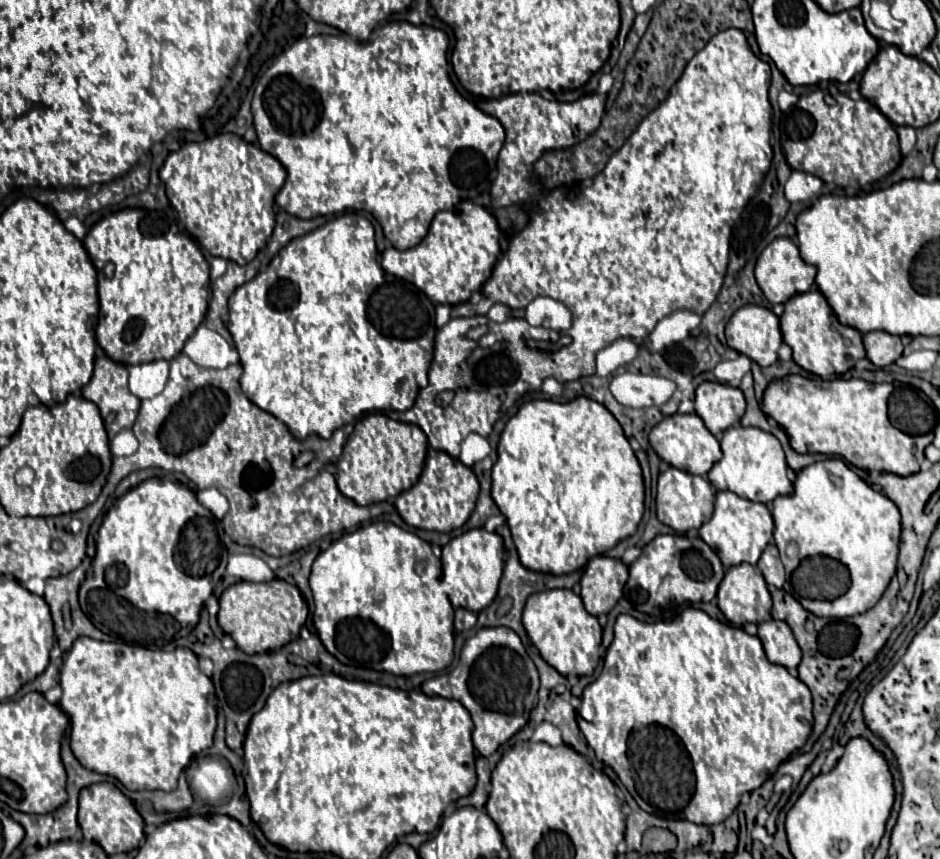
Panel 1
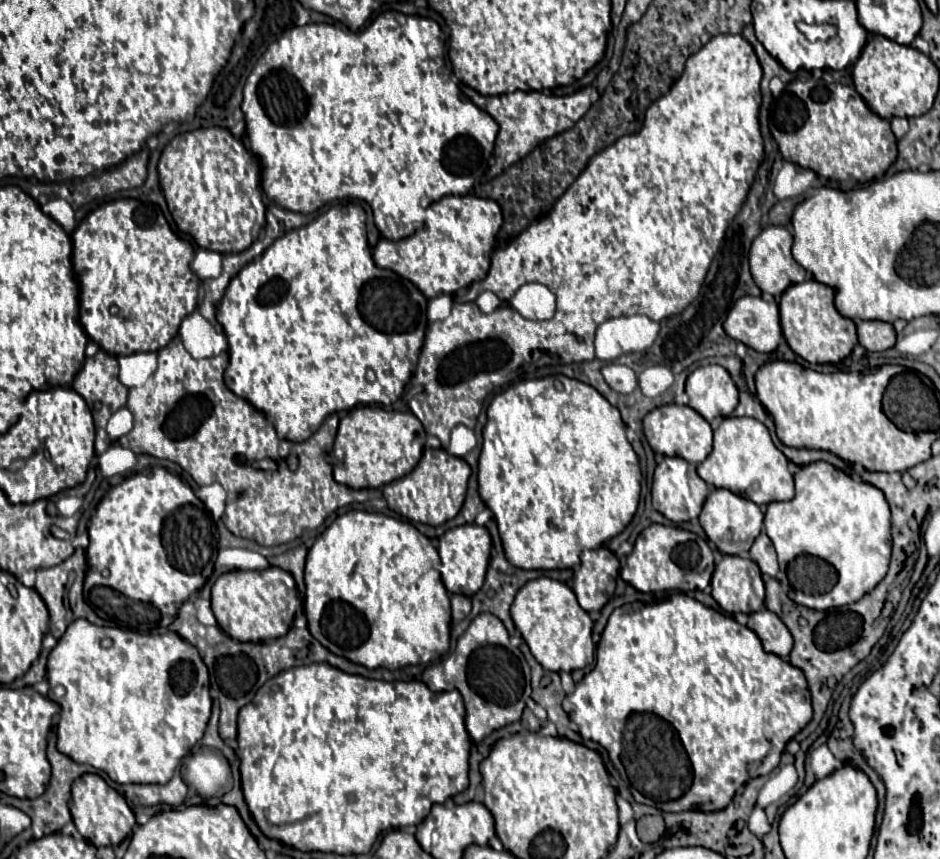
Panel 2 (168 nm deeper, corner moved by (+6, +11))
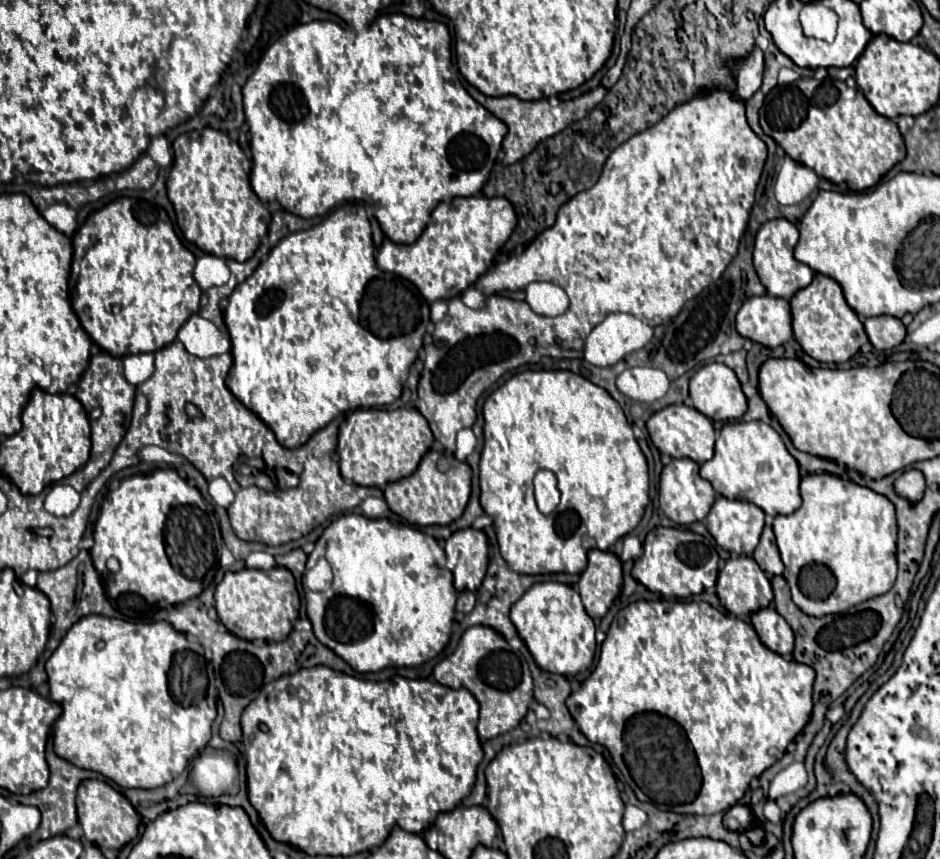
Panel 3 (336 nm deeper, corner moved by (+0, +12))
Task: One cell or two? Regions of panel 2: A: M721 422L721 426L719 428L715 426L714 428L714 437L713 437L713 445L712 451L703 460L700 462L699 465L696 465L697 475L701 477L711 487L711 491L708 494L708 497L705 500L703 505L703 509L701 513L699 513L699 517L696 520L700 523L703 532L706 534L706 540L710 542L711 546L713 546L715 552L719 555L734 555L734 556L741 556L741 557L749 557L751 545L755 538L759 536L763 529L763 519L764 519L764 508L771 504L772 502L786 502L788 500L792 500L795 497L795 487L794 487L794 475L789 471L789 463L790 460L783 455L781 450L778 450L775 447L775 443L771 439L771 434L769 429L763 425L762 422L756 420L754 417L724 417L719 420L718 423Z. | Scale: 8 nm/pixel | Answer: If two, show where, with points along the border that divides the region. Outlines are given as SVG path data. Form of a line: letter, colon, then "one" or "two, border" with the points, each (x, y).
A: two, border (711, 488), (722, 487), (733, 491), (750, 499), (763, 509)

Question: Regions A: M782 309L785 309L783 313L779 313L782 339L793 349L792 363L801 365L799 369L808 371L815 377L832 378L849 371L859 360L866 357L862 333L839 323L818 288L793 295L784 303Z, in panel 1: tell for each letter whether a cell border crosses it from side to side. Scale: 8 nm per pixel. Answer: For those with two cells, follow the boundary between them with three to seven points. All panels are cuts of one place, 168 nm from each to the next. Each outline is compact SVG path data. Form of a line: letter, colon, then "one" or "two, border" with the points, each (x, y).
A: one

